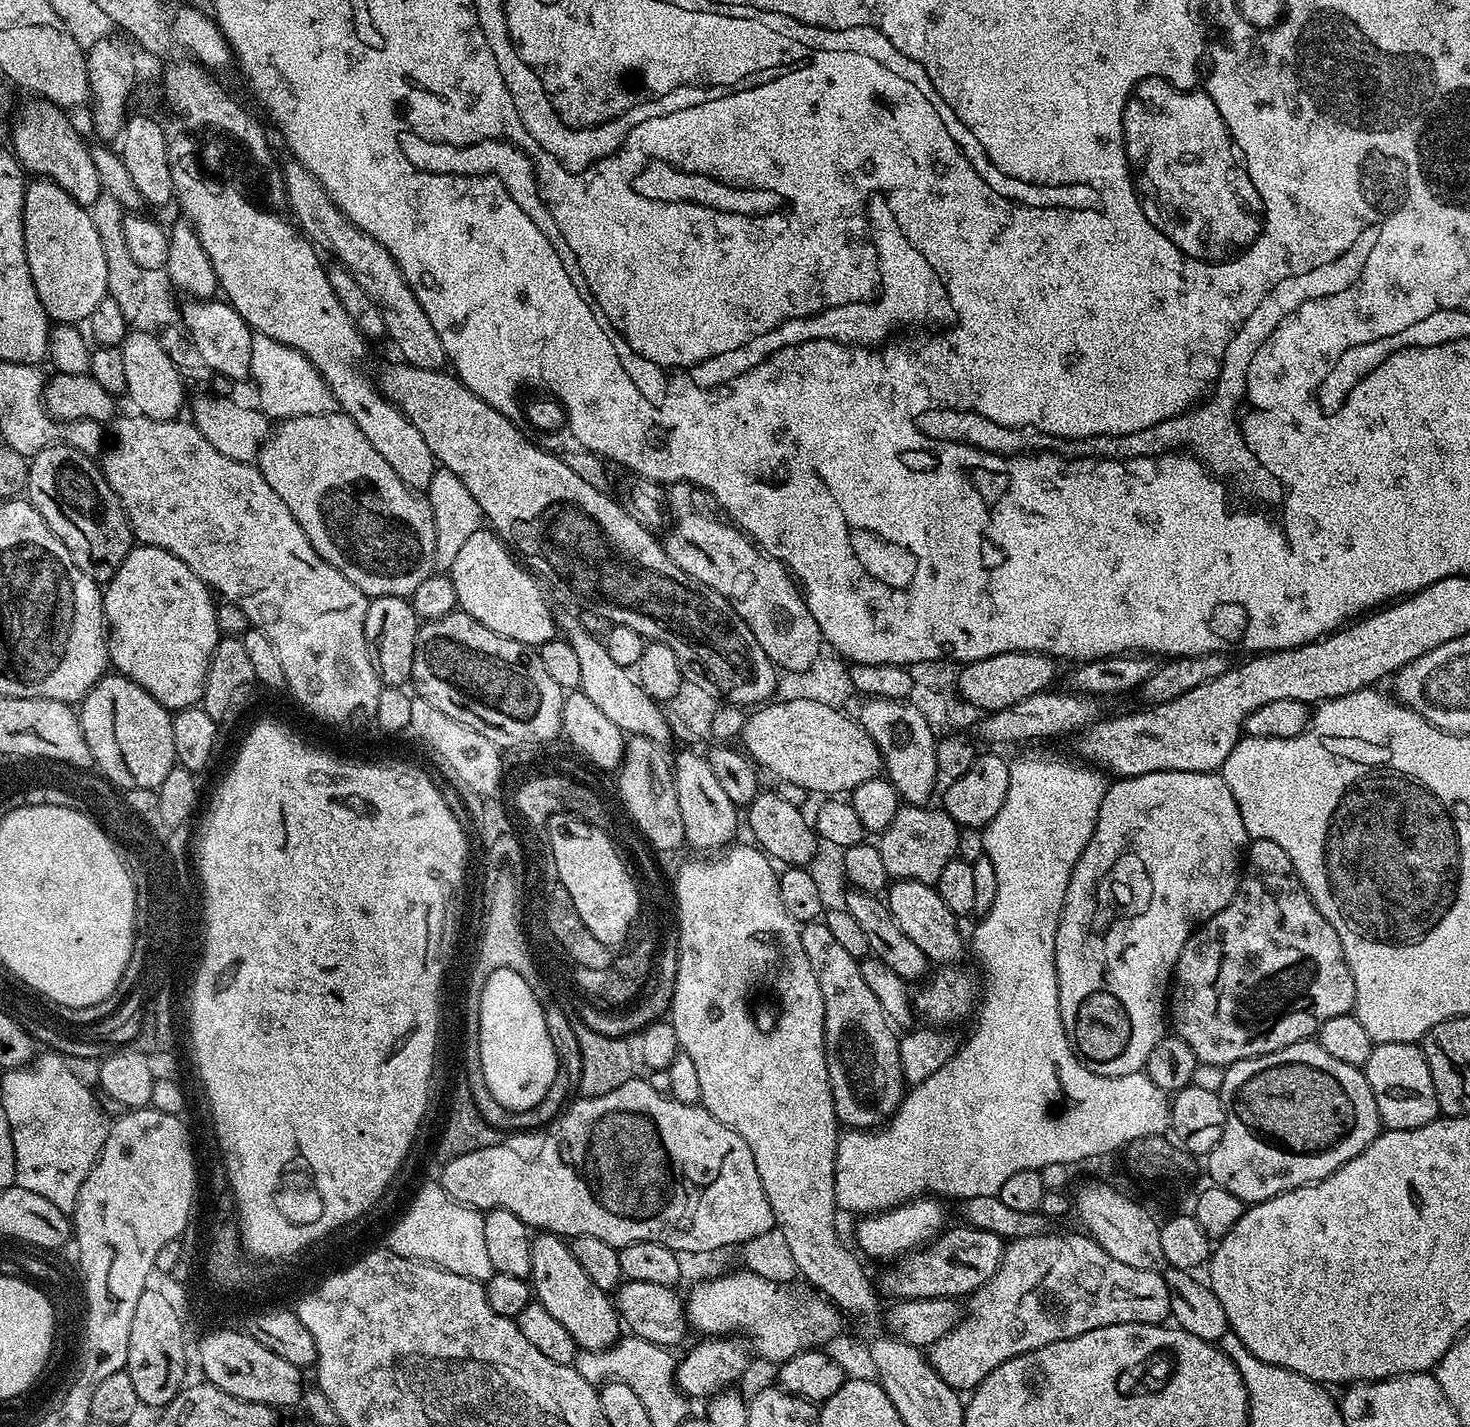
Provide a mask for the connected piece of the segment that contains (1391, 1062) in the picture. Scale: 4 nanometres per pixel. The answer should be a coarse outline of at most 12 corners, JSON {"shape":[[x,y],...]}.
{"shape":[[1419,1043],[1375,1045],[1362,1071],[1385,1129],[1437,1119]]}

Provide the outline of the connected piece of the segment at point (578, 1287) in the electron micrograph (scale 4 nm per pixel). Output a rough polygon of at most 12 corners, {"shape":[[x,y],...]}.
{"shape":[[567,1239],[531,1241],[535,1303],[581,1349],[622,1336],[613,1297],[590,1282]]}

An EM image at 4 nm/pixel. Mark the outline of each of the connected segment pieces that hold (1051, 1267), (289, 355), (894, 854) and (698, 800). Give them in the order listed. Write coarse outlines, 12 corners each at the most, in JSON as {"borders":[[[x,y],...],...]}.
{"borders":[[[1079,1231],[1011,1241],[932,1345],[957,1392],[1102,1326],[1162,1324],[1159,1271]],[[253,335],[258,407],[279,422],[337,411],[301,352]],[[901,806],[879,833],[893,881],[935,885],[957,859],[960,825]],[[707,755],[674,756],[687,847],[737,839],[736,812]]]}

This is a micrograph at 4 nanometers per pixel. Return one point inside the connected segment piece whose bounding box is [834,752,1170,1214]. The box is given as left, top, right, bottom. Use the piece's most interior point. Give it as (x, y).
(1015, 1096)

